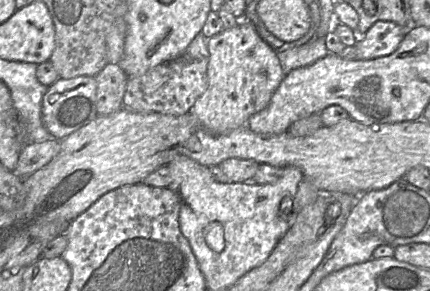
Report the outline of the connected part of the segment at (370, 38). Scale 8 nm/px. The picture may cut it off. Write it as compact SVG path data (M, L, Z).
M377 21L356 42L357 59L370 60L395 52L407 29L391 21Z

